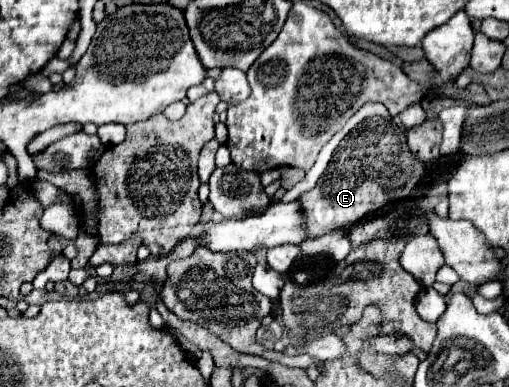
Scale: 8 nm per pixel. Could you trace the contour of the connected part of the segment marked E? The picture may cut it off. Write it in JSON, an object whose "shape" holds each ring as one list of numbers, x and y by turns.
{"shape":[[371,116,363,120,341,140,317,186,297,200,307,220,307,238,319,238,333,230,347,228,371,212,409,198,423,174,425,164,409,152,405,134,393,118]]}

